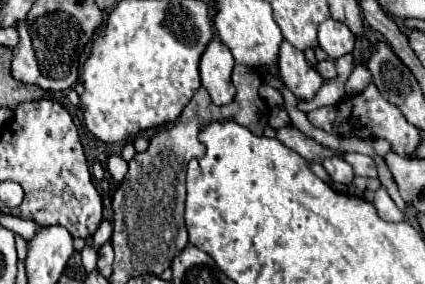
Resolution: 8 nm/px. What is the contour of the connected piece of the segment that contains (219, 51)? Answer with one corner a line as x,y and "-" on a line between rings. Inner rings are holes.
211,41
207,51
201,57
201,81
209,91
215,105
227,105
235,97
235,87
231,83
231,71
235,67
235,59
231,51
221,41

